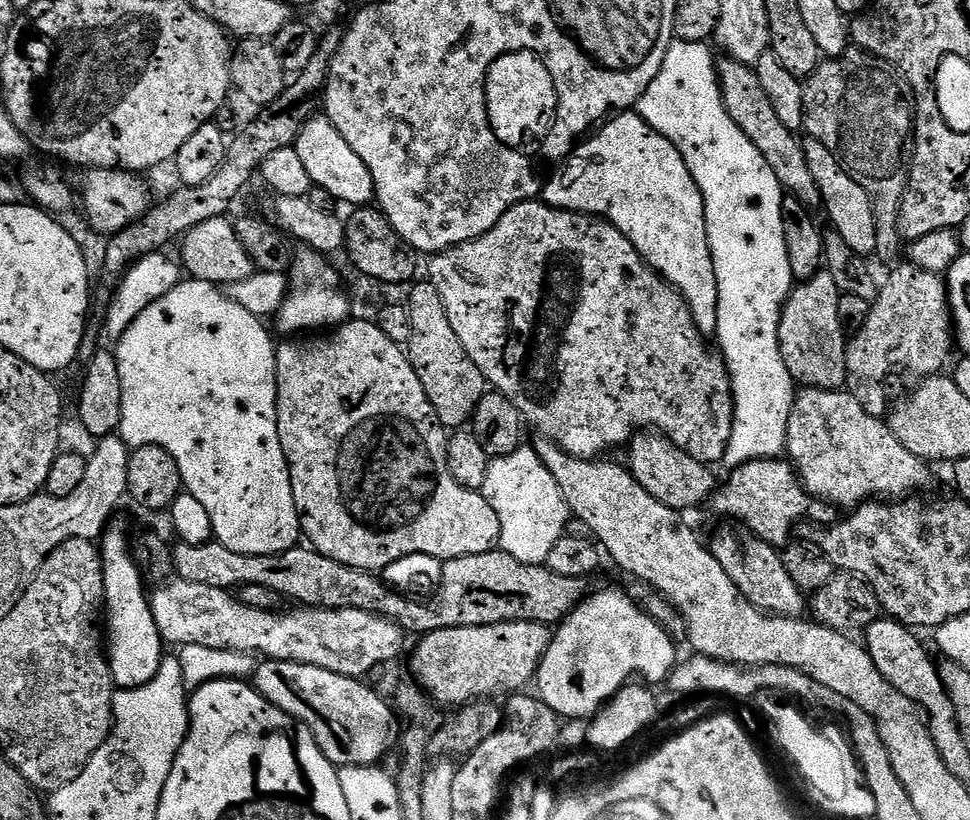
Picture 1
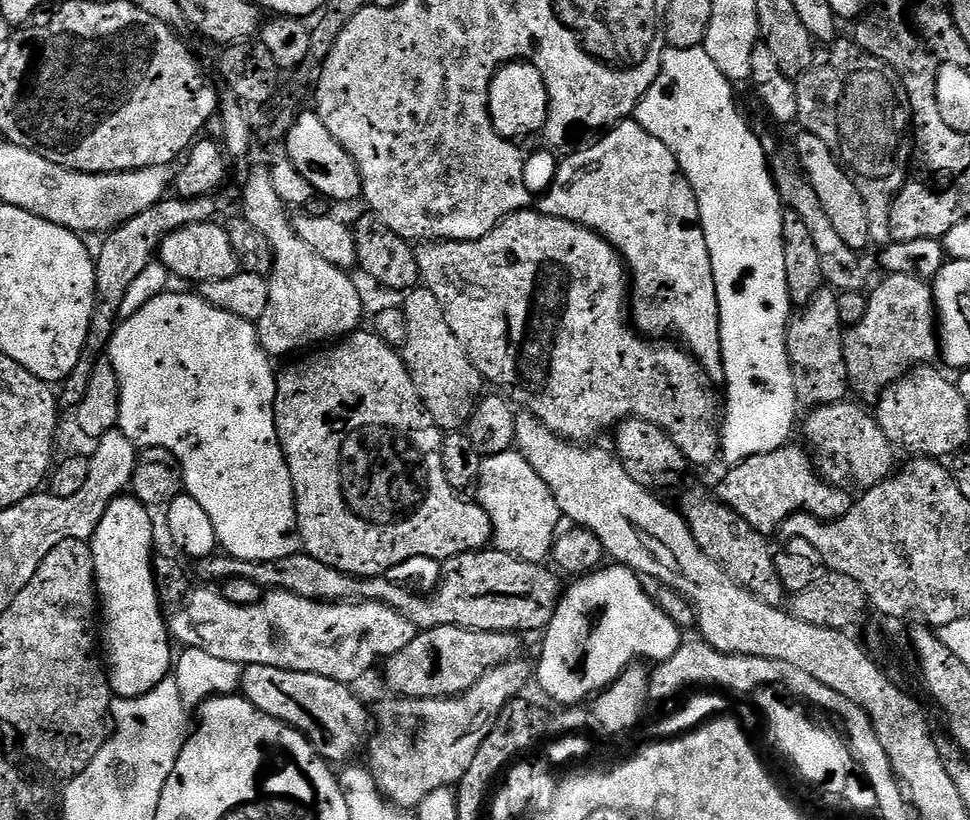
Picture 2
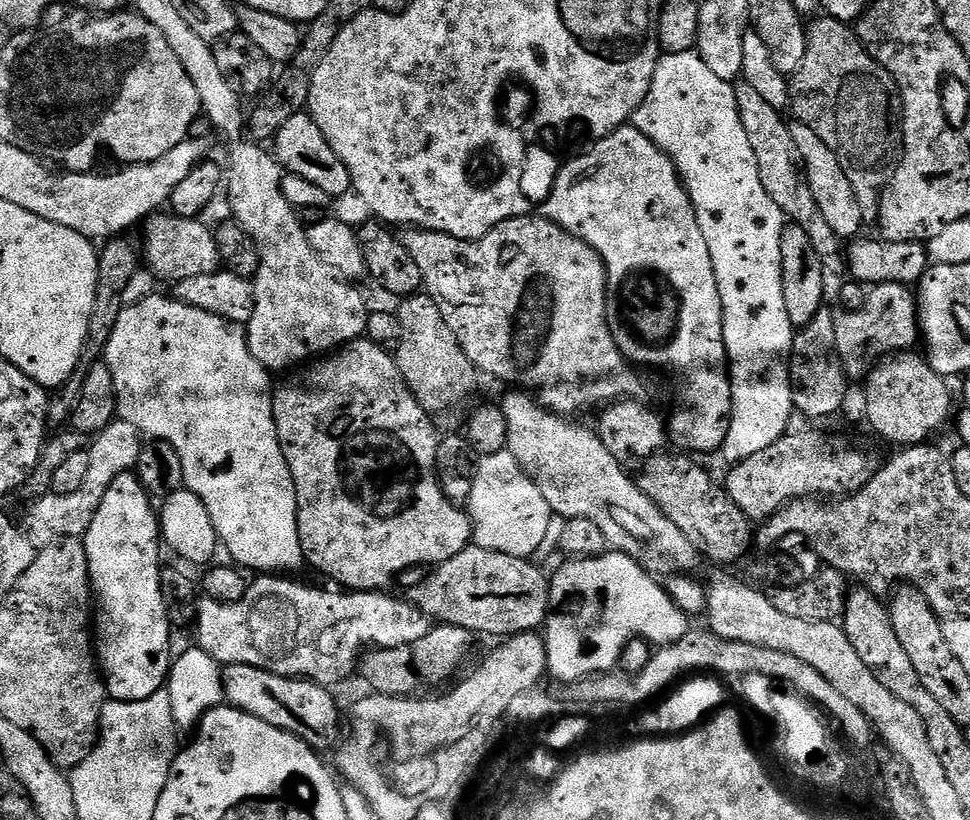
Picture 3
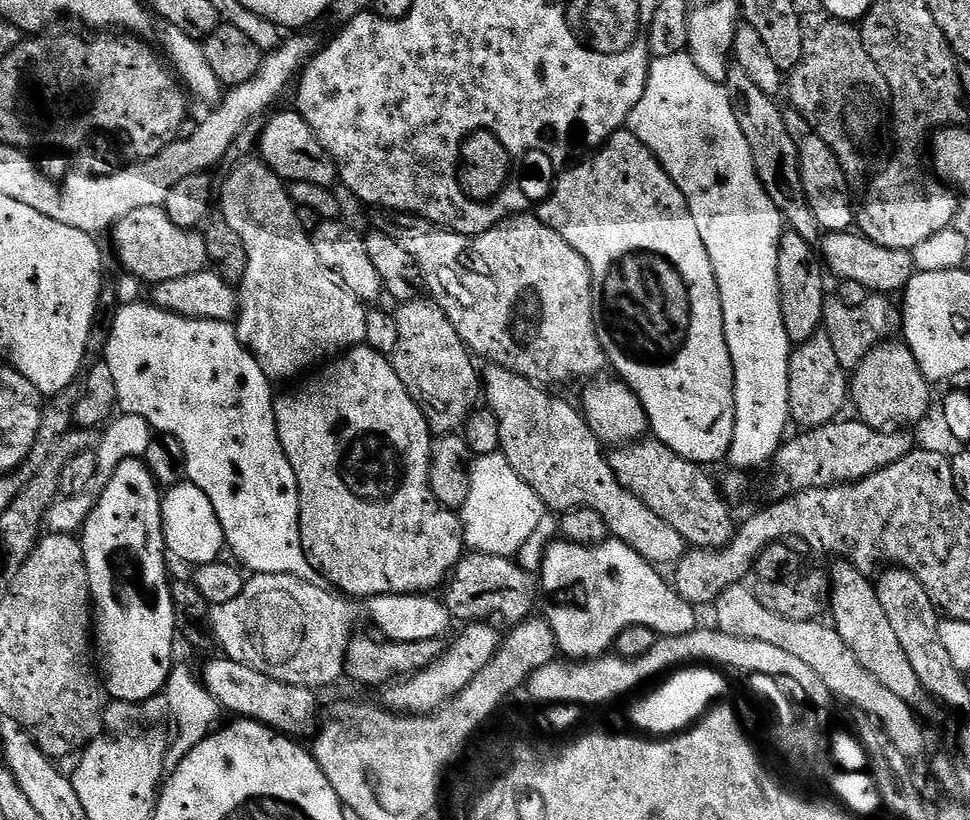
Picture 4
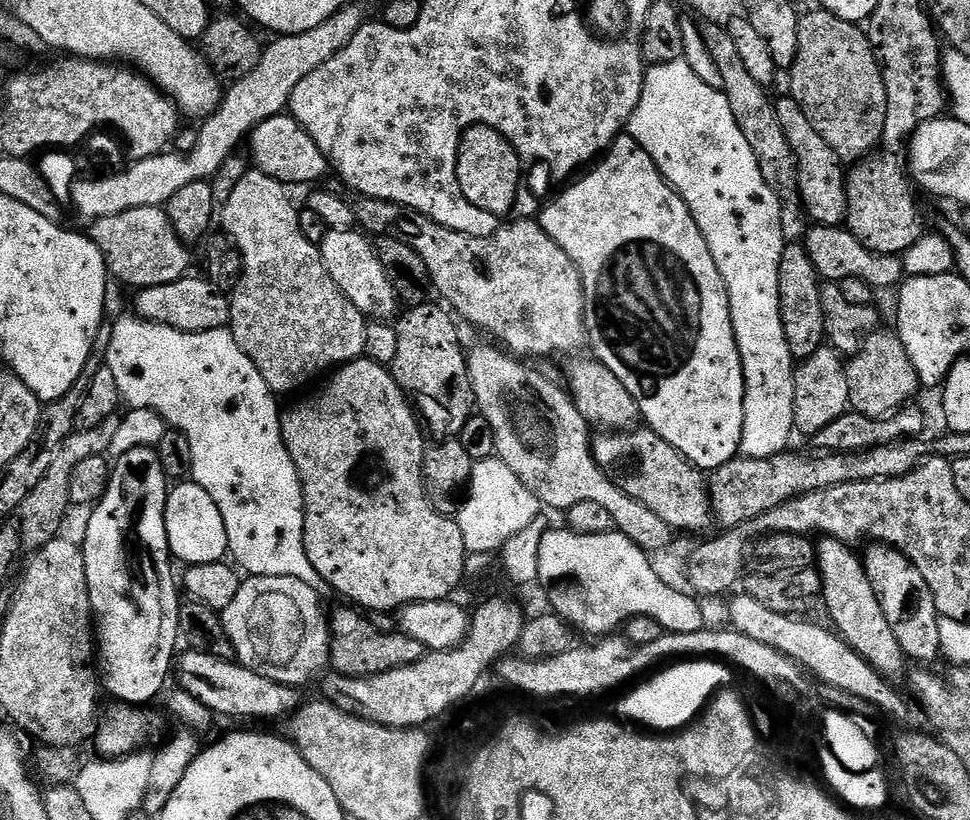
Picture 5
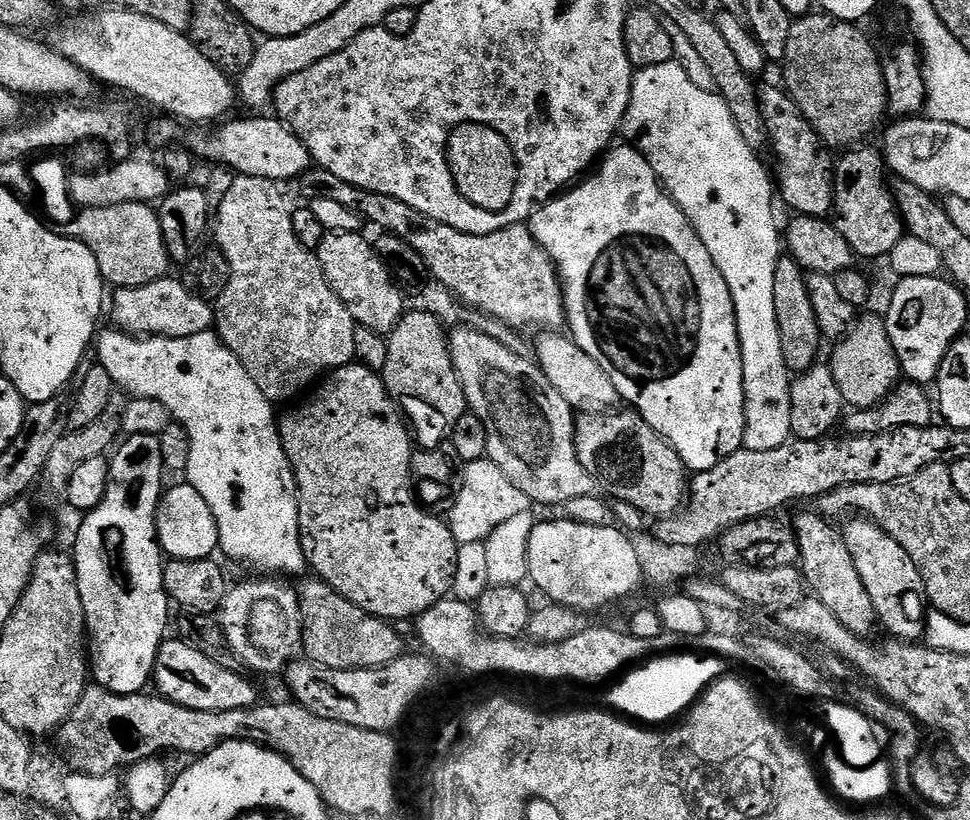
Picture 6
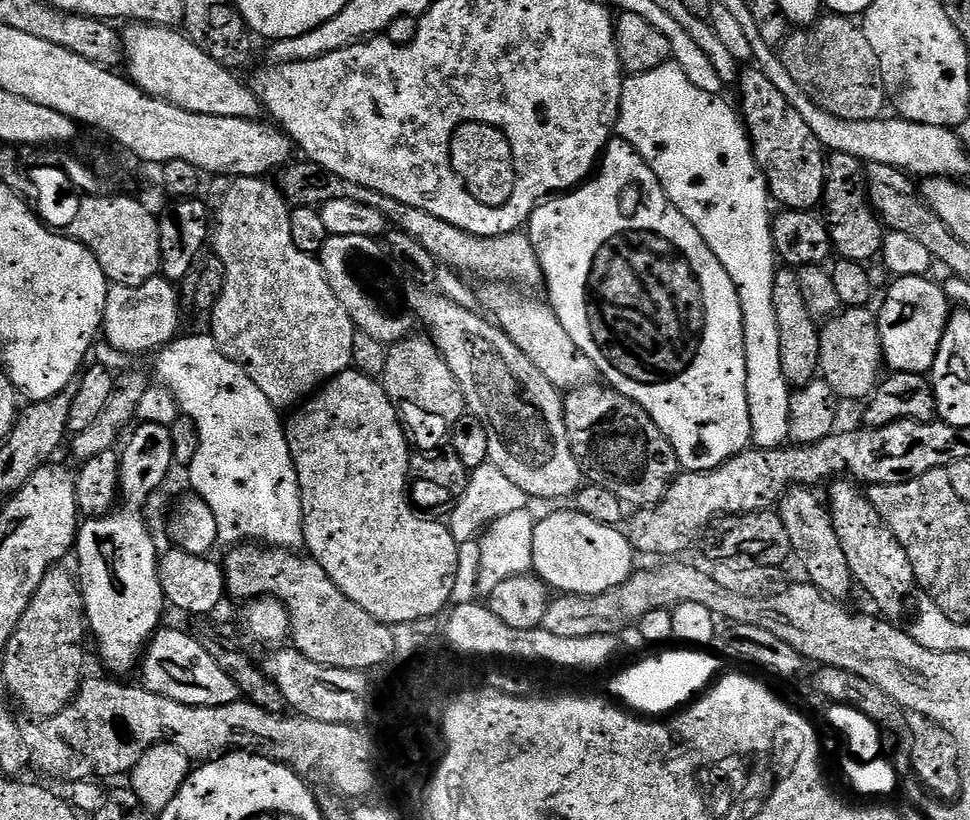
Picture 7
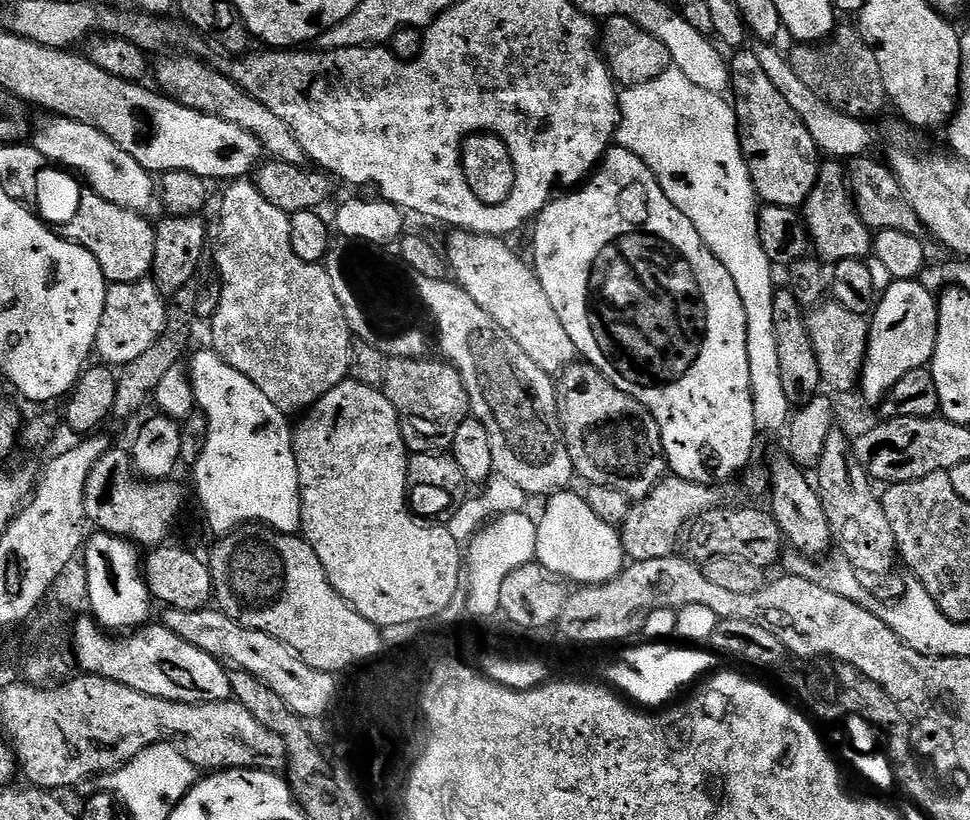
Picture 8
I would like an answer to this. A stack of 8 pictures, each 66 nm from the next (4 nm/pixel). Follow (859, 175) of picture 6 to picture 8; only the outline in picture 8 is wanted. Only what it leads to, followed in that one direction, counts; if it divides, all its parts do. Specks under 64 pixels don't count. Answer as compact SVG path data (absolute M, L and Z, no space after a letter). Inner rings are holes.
M835 158L825 159L821 163L816 185L810 190L810 194L804 203L802 219L804 225L808 227L808 238L815 255L833 266L843 260L864 260L872 251L874 233L872 229L865 226L862 218L858 218L856 207L852 201L852 192L848 188L845 165Z

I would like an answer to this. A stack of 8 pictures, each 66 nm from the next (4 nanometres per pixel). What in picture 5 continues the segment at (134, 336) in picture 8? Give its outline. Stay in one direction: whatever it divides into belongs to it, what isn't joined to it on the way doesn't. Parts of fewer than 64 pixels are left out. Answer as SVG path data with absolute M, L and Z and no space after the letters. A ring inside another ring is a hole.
M185 275L183 280L166 282L162 286L139 289L135 293L135 315L155 324L174 326L174 330L183 332L205 332L215 328L228 328L232 319L229 297L215 288L208 279L200 277L199 280L192 275Z

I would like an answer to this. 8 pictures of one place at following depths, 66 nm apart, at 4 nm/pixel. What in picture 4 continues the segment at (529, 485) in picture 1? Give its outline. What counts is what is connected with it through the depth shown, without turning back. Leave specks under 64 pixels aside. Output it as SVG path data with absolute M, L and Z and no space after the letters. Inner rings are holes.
M502 454L475 457L470 478L470 498L458 513L464 525L464 547L472 552L515 557L522 550L526 538L534 534L538 522L546 515L543 502L530 490L514 466Z

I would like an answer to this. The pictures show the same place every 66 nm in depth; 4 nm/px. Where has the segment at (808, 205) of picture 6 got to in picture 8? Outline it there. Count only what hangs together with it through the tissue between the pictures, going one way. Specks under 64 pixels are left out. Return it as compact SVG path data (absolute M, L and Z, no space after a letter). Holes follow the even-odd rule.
M736 50L730 56L730 100L736 114L736 133L740 135L740 149L757 197L764 204L783 208L803 209L810 190L816 185L822 153L816 147L810 130L794 114L790 102L782 98L774 82L762 70L751 50Z

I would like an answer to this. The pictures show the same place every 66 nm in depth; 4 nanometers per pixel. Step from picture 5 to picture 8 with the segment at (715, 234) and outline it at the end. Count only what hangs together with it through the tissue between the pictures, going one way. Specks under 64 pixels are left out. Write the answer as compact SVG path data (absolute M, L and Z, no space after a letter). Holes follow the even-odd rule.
M674 66L658 74L658 78L642 82L642 86L624 88L619 98L620 122L616 126L615 143L646 162L666 198L670 198L670 202L674 202L674 206L678 206L678 210L682 210L682 214L694 222L694 230L698 230L702 242L706 242L718 262L730 270L730 278L734 278L738 298L742 298L742 306L746 310L746 350L750 358L756 430L760 434L783 433L790 419L790 405L782 391L782 374L778 371L778 341L774 339L774 298L778 288L772 285L772 259L766 250L762 250L762 242L758 238L758 197L740 149L733 105L724 96L715 96L694 86L686 74Z

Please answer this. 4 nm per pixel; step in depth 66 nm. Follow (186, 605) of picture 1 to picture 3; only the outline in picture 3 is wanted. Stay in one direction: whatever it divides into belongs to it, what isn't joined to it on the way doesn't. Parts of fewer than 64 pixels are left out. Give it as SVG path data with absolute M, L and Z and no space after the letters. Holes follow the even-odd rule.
M260 574L257 575L249 583L248 589L246 590L246 594L242 599L240 599L238 602L234 602L233 604L223 604L222 602L218 602L217 600L210 600L207 598L201 599L199 601L197 610L196 610L196 618L194 621L194 627L196 627L196 640L195 643L204 651L206 654L210 654L210 658L214 658L217 660L218 663L220 663L221 666L227 666L229 664L241 664L242 666L254 666L258 670L270 670L270 674L278 674L279 676L289 676L290 678L294 678L295 680L313 680L315 684L322 684L325 686L333 686L332 684L340 684L343 682L344 679L347 678L348 675L355 673L357 671L360 657L362 653L365 650L371 649L371 648L397 648L398 646L406 646L410 642L418 642L418 638L426 638L426 634L428 631L433 628L434 624L433 621L424 613L424 611L421 610L421 608L415 608L413 604L408 603L407 599L401 598L400 600L396 596L387 596L387 591L384 590L377 590L375 592L354 592L351 590L332 590L336 592L323 592L320 588L311 588L308 584L299 584L296 580L284 580L288 578L281 578L279 575L276 574Z

